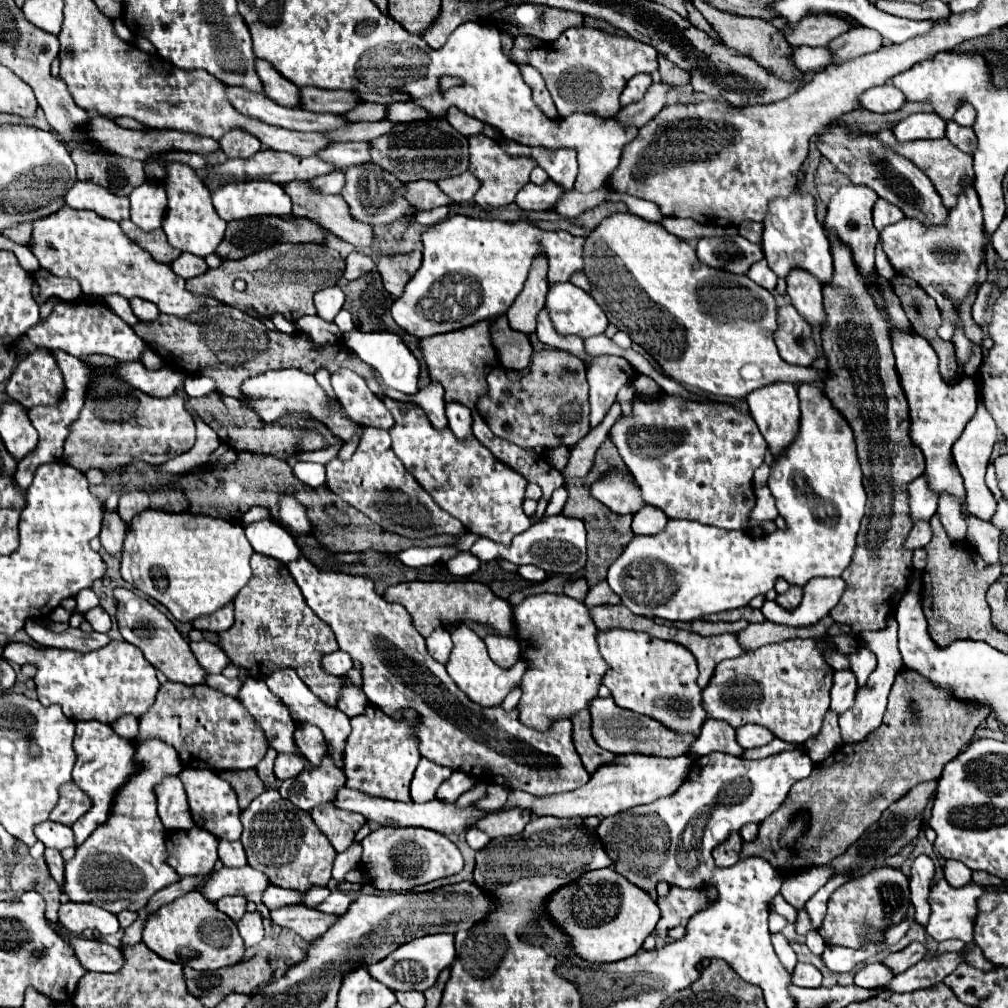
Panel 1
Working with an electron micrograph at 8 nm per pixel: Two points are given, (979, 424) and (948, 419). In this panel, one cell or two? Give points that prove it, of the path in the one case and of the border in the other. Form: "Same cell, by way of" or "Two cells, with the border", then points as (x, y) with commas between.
Two cells, with the border (964, 503), (965, 491), (962, 476), (953, 460), (951, 450), (954, 443), (962, 435), (968, 421), (976, 413), (978, 393)

